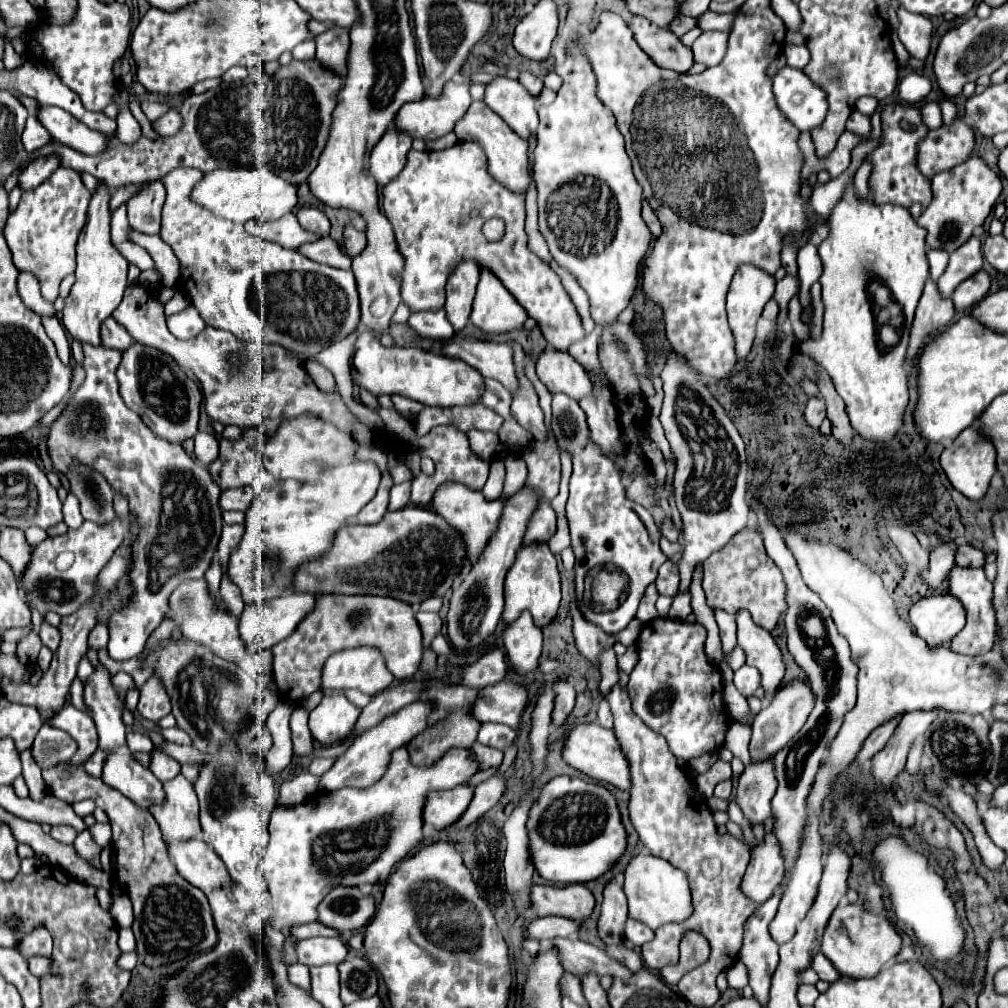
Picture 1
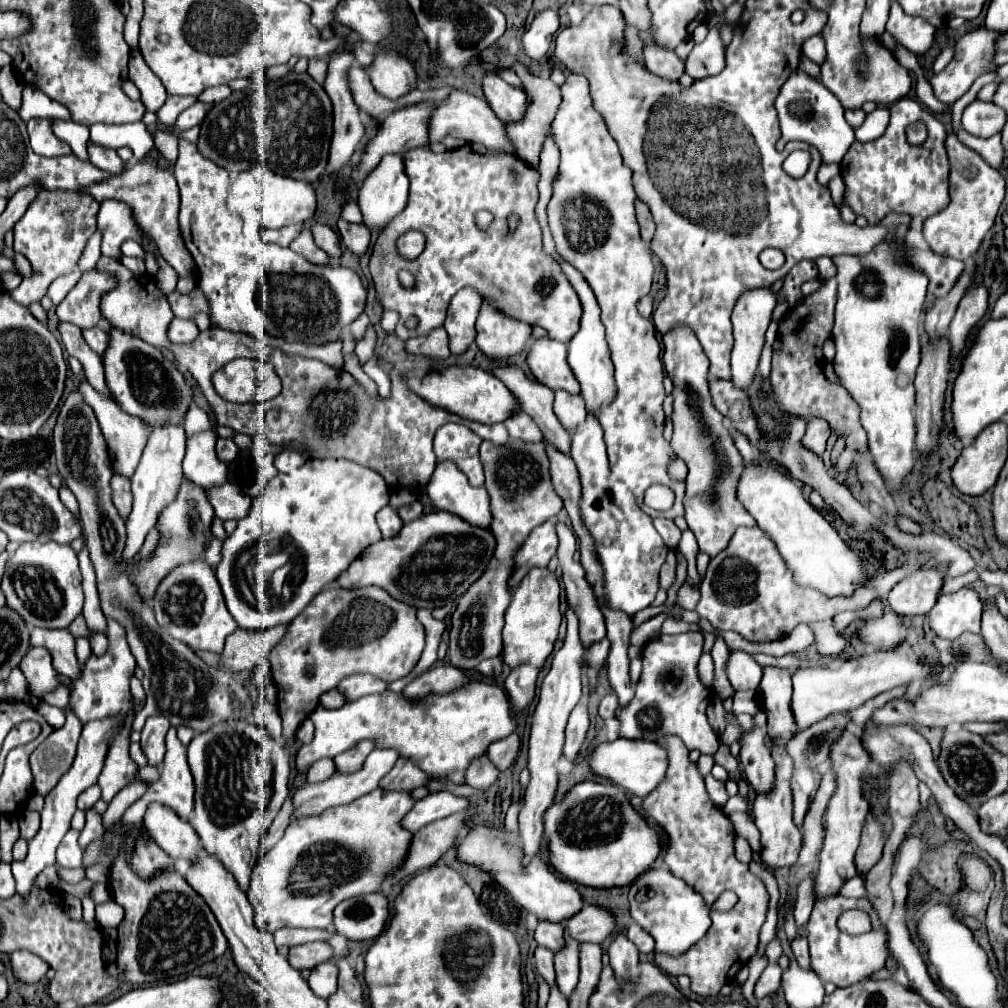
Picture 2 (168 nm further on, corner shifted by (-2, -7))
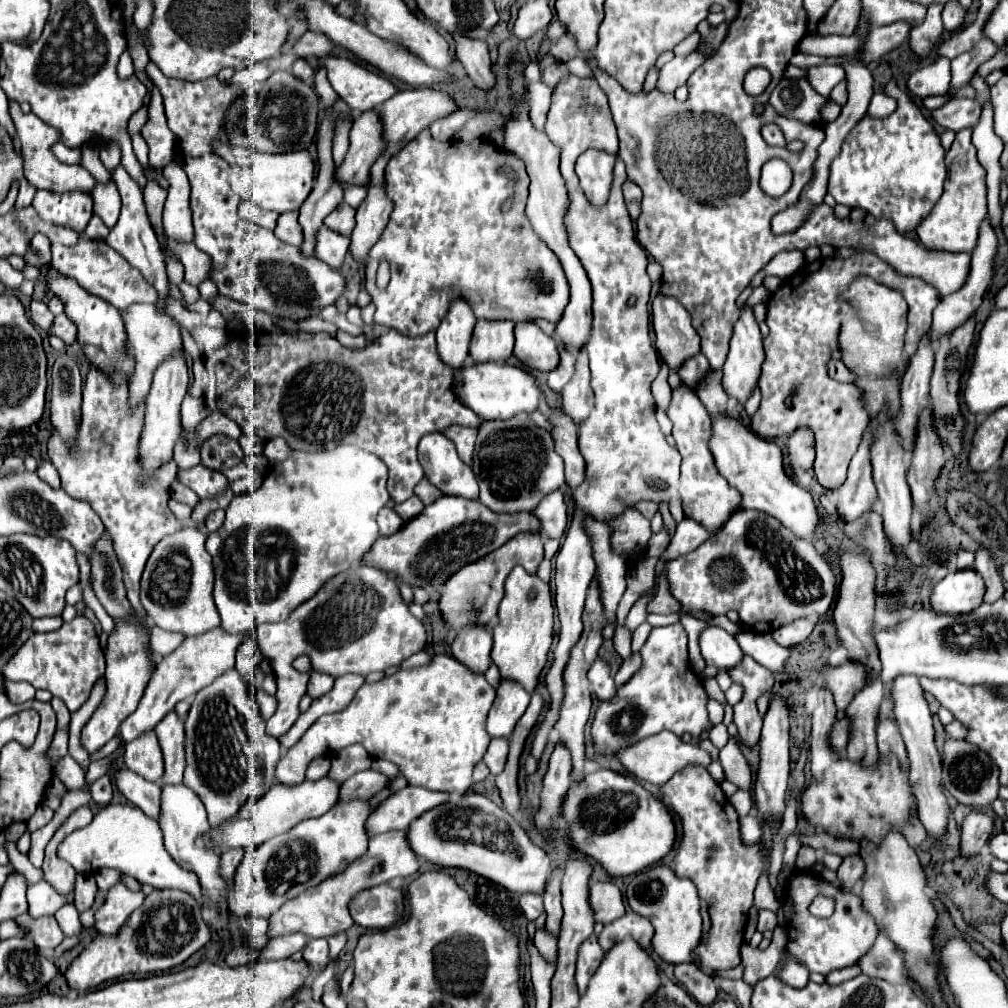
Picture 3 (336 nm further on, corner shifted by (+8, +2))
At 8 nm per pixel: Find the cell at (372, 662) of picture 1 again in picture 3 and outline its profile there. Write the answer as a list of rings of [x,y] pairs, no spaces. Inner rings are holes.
[[[345,674],[341,678],[335,680],[335,686],[331,692],[327,692],[325,696],[313,700],[313,704],[309,706],[307,712],[303,712],[297,722],[289,728],[289,732],[285,732],[279,738],[279,744],[283,750],[289,750],[305,732],[307,728],[323,714],[333,714],[333,712],[341,712],[347,708],[347,704],[353,700],[353,696],[357,694],[357,690],[361,688],[361,684],[365,682],[363,676],[357,674]]]

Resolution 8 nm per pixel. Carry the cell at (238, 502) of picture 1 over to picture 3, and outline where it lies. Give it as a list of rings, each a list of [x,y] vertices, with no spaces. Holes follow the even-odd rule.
[[[197,464],[187,470],[179,470],[177,480],[187,488],[191,488],[199,498],[215,498],[229,486],[227,478],[221,472],[211,470],[203,464]]]

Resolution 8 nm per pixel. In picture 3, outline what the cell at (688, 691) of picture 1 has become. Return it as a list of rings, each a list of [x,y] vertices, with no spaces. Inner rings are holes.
[[[681,624],[653,628],[645,646],[641,648],[643,668],[617,690],[611,702],[601,702],[595,712],[591,736],[599,754],[617,752],[637,744],[639,740],[669,730],[677,736],[689,732],[693,738],[709,728],[707,692],[703,682],[687,664],[687,632]]]

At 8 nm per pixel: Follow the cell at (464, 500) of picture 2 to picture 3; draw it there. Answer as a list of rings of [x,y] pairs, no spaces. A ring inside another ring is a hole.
[[[431,432],[419,440],[419,462],[425,476],[447,496],[479,498],[479,486],[473,468],[459,460],[453,442],[441,434]]]

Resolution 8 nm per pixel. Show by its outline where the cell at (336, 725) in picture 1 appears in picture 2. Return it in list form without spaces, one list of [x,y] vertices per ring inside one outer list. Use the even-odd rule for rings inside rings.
[[[475,681],[471,687],[461,687],[447,695],[429,695],[419,701],[385,691],[383,695],[345,703],[339,709],[325,709],[319,705],[309,719],[315,723],[315,737],[297,753],[299,771],[307,771],[309,765],[321,757],[335,757],[363,739],[373,739],[377,747],[397,749],[401,757],[415,759],[425,773],[435,777],[447,775],[447,779],[457,785],[463,783],[463,771],[473,757],[483,755],[493,741],[511,735],[515,729],[507,693],[483,681]]]

